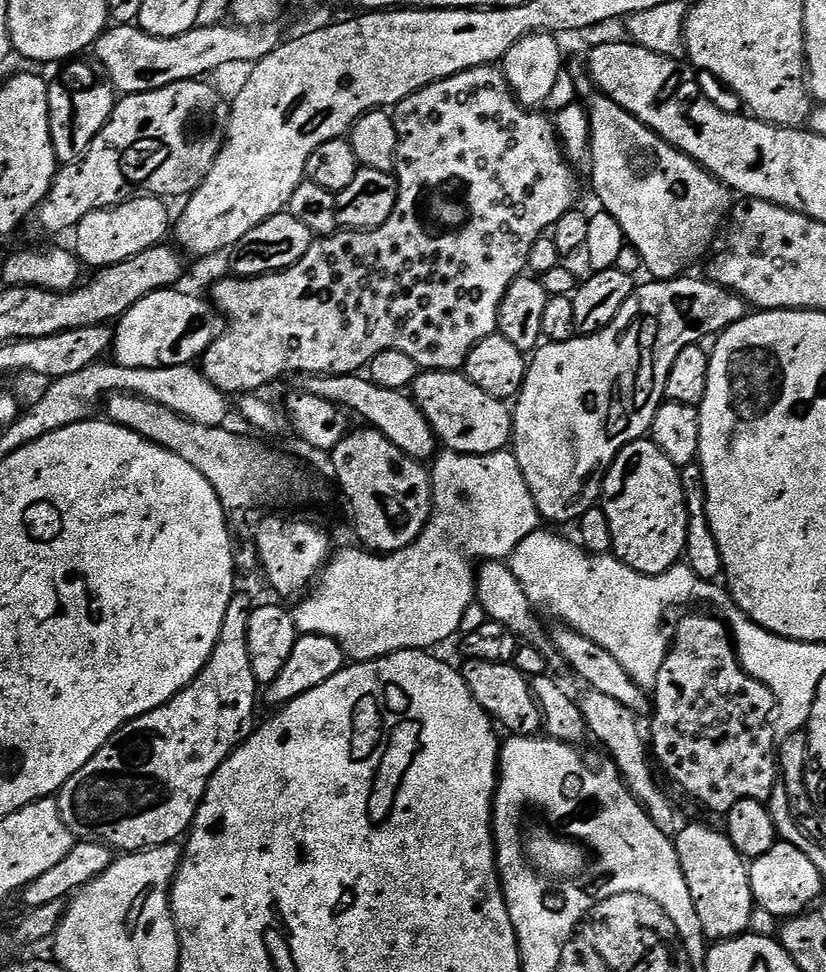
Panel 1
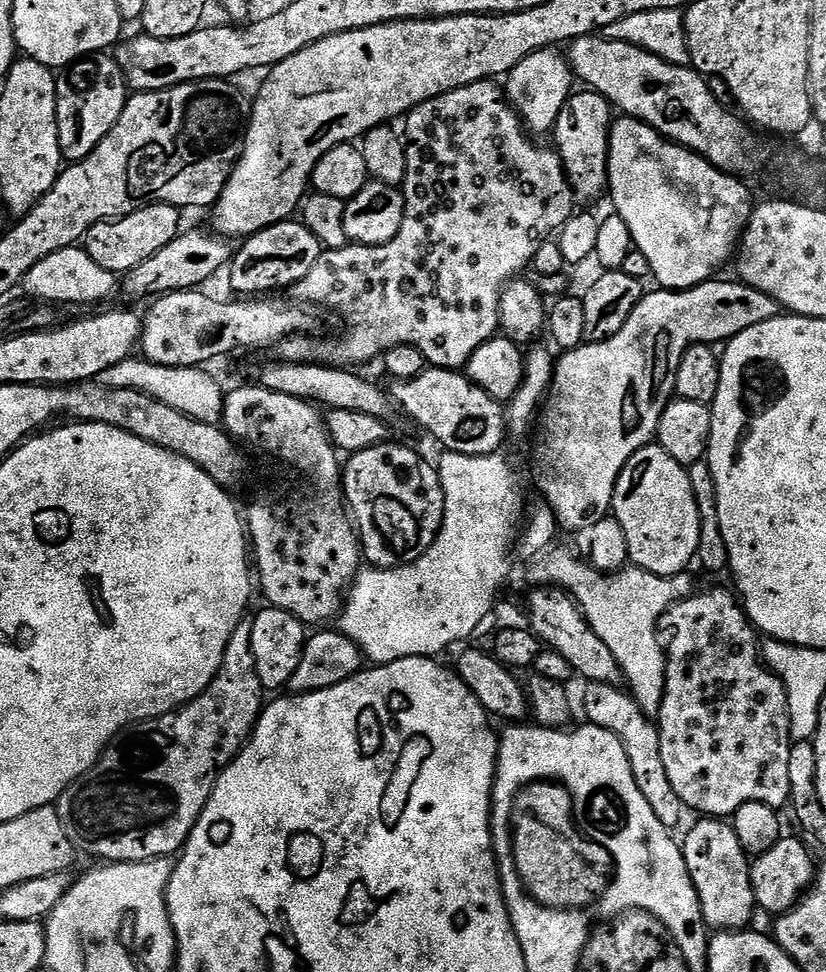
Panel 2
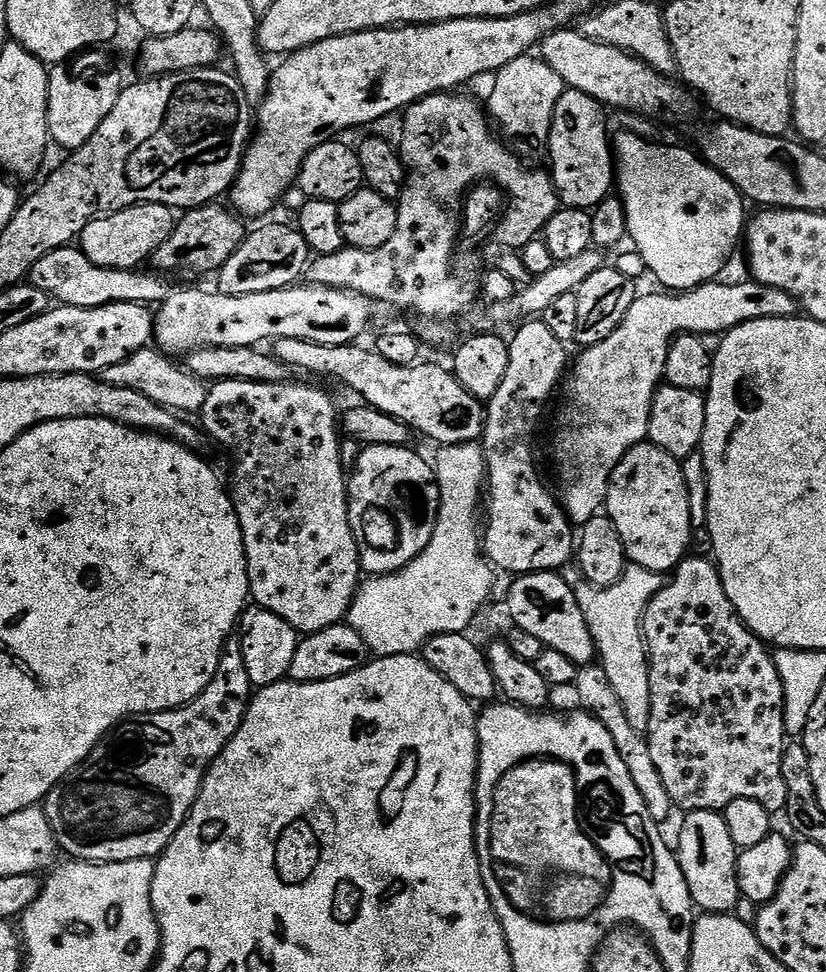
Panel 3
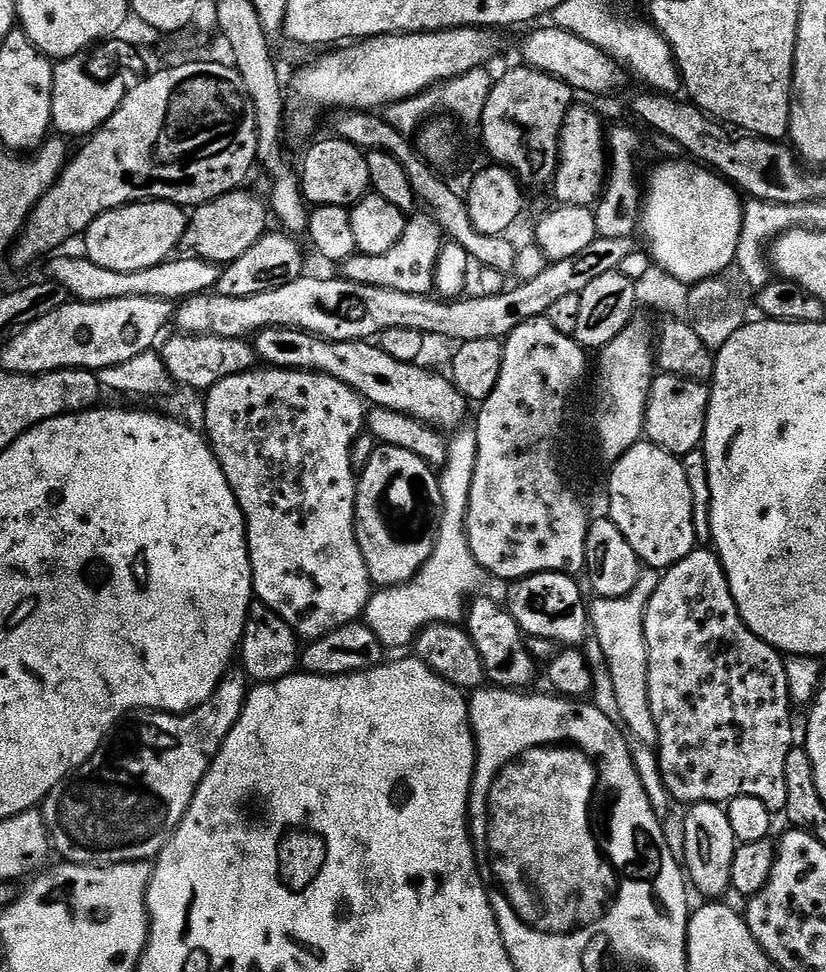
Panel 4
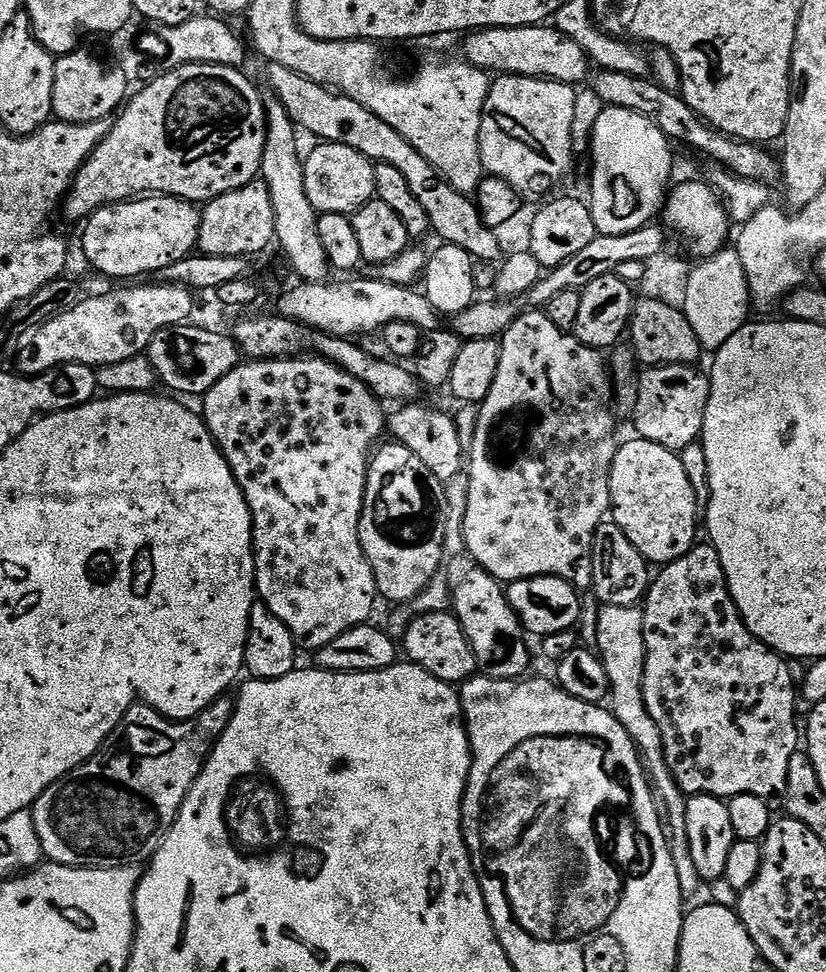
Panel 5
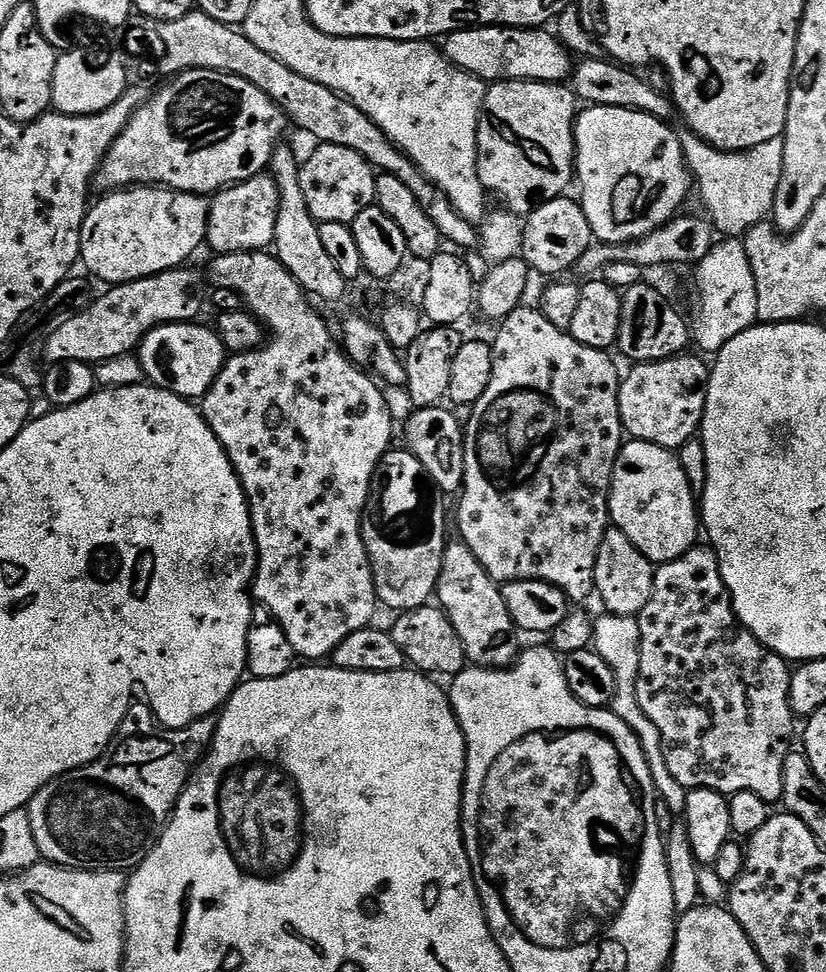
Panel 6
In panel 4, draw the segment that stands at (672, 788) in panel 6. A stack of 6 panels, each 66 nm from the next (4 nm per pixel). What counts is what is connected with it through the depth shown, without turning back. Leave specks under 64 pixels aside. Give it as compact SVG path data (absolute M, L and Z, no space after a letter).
M645 571L639 582L625 596L613 600L596 598L590 604L590 628L596 633L602 651L608 659L615 697L618 698L618 707L621 711L619 723L623 725L631 739L633 736L633 741L649 746L656 744L656 727L648 697L648 651L644 633L644 611L660 578L659 571Z

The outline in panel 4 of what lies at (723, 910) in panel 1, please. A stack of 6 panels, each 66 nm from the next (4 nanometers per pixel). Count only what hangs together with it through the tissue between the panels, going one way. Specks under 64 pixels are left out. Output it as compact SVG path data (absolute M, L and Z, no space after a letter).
M694 804L687 812L688 817L684 820L684 856L682 852L687 879L704 898L723 897L724 892L732 887L731 867L738 847L730 818L719 804Z

